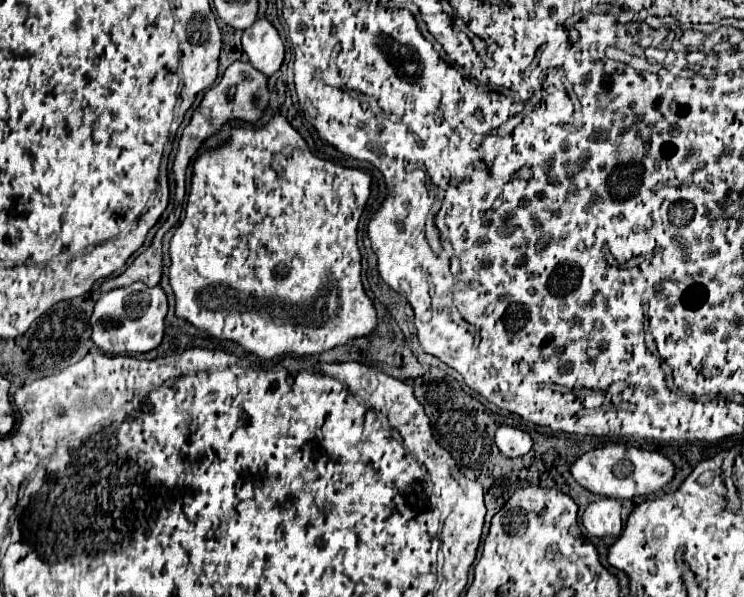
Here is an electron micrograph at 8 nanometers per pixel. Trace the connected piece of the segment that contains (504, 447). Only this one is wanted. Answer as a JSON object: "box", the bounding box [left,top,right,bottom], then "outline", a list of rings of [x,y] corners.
{"box":[495,427,531,457],"outline":[[[499,427],[495,431],[495,445],[505,457],[523,457],[531,451],[531,437],[517,427]]]}

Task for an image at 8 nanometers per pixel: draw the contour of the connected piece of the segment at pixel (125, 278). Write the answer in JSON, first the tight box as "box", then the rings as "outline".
{"box":[99,205,181,293],"outline":[[[181,205],[174,208],[169,219],[159,227],[151,247],[145,249],[141,255],[137,255],[135,261],[123,273],[119,273],[117,277],[105,279],[105,283],[101,285],[99,293],[105,293],[105,291],[117,289],[117,287],[127,287],[127,285],[137,283],[137,281],[141,281],[141,283],[145,283],[149,287],[155,287],[159,283],[161,273],[163,273],[163,249],[161,249],[163,247],[163,235],[175,225],[176,221],[178,222],[181,210]]]}

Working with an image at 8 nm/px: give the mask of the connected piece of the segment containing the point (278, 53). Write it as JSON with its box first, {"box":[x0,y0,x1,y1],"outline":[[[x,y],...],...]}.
{"box":[241,19,285,77],"outline":[[[257,19],[249,29],[245,29],[241,41],[249,63],[265,77],[271,77],[281,69],[285,59],[285,45],[277,29],[267,19]]]}

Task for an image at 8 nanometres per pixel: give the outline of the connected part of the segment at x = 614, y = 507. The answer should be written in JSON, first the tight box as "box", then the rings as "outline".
{"box":[583,497,622,537],"outline":[[[602,497],[587,505],[583,513],[585,529],[595,537],[618,537],[622,532],[621,501]]]}

